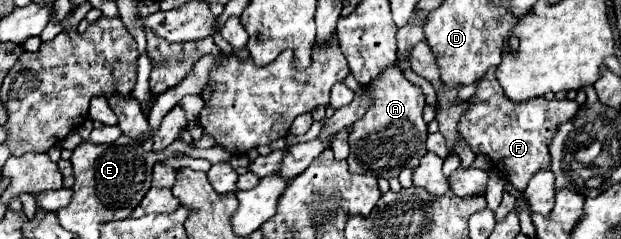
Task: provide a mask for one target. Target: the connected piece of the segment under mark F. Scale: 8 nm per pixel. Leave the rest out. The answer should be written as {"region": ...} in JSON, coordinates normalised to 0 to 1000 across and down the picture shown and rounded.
{"region":[[[789,285],[770,343],[767,393],[757,410],[750,469],[738,510],[738,552],[747,569],[763,644],[779,644],[792,669],[792,695],[828,778],[834,803],[844,803],[850,753],[866,711],[882,711],[886,636],[882,603],[889,594],[902,519],[915,510],[931,460],[934,435],[924,418],[879,418],[857,410],[847,427],[824,427],[812,402],[799,318],[799,285]]]}

